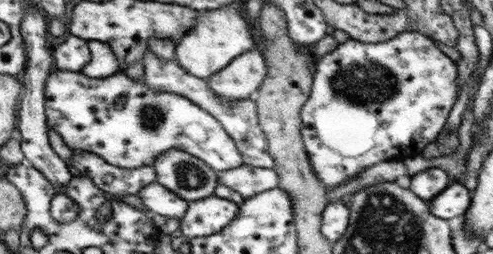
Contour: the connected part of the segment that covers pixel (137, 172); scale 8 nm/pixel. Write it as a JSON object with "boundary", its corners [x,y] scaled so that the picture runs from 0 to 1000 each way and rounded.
{"boundary":[[[146,587],[142,665],[162,693],[181,705],[207,756],[223,768],[276,768],[316,717],[316,673],[310,650],[256,665],[235,657],[211,634],[207,618],[181,594]]]}

